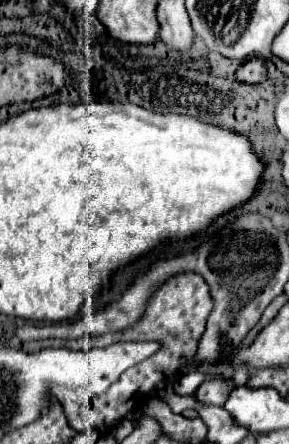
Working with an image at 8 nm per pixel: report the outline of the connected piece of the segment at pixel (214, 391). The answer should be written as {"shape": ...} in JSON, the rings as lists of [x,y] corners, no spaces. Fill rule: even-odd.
{"shape":[[[207,380],[197,388],[195,398],[205,406],[223,406],[231,386],[233,384],[227,380]]]}

